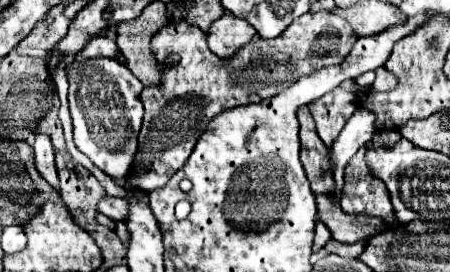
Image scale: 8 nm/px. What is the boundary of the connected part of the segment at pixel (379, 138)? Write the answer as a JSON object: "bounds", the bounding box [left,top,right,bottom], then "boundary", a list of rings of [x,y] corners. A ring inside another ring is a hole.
{"bounds":[374,129,402,145],"boundary":[[[388,129],[388,131],[382,131],[382,133],[376,133],[374,135],[374,143],[384,143],[384,145],[392,145],[396,141],[400,141],[402,135],[398,133],[398,129]]]}

